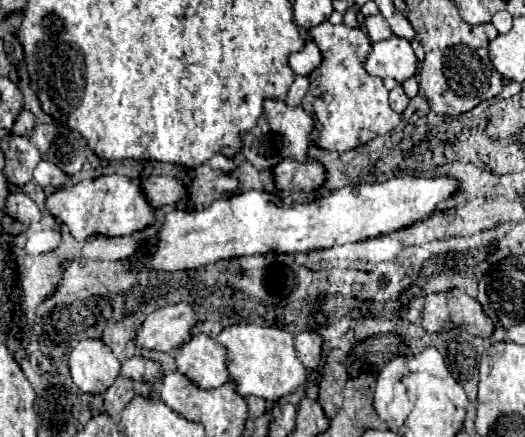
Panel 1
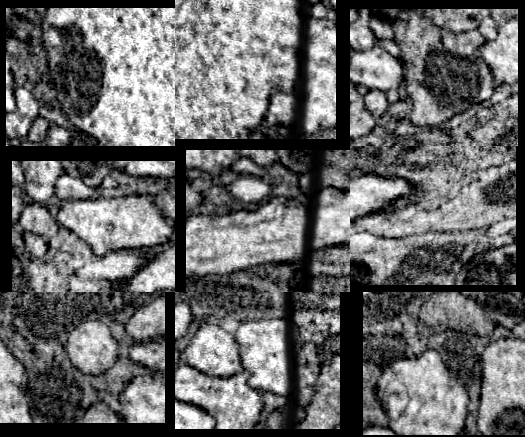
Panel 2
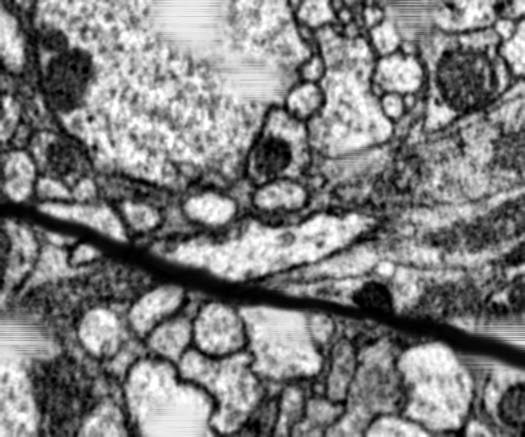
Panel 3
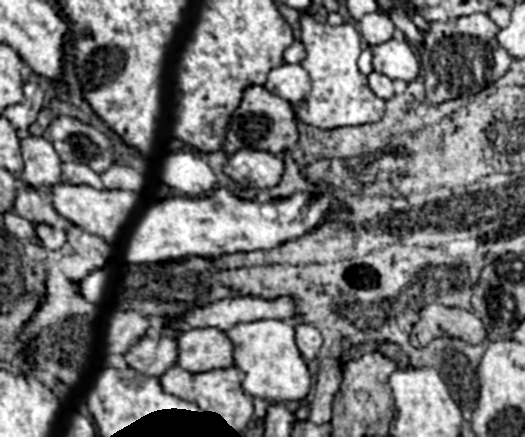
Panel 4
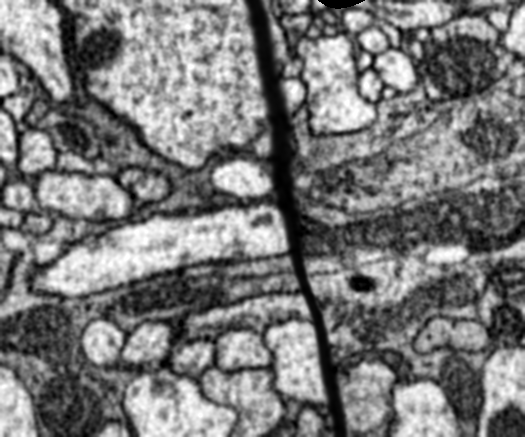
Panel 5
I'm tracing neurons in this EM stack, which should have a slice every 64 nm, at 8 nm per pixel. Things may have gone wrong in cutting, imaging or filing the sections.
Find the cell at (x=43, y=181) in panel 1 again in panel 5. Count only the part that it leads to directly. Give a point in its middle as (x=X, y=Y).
(x=70, y=162)

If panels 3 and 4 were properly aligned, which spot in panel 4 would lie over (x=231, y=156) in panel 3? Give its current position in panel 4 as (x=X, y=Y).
(x=202, y=127)

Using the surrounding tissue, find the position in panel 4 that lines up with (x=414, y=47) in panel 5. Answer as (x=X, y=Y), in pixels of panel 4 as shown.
(x=418, y=40)

